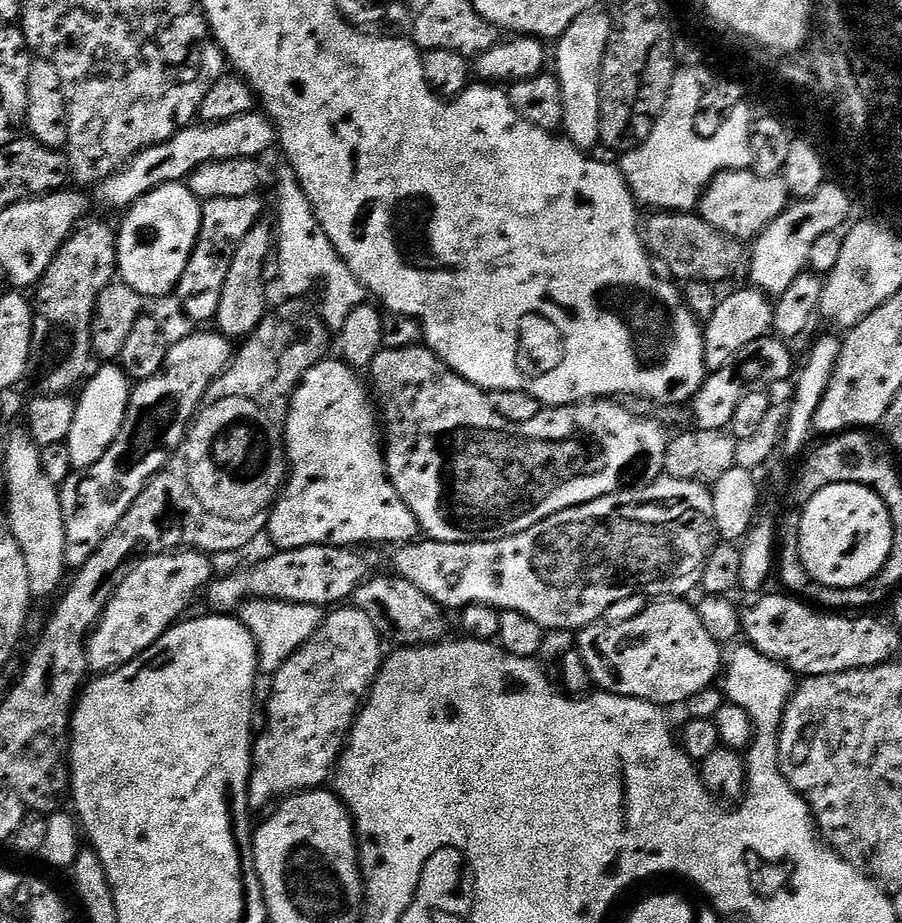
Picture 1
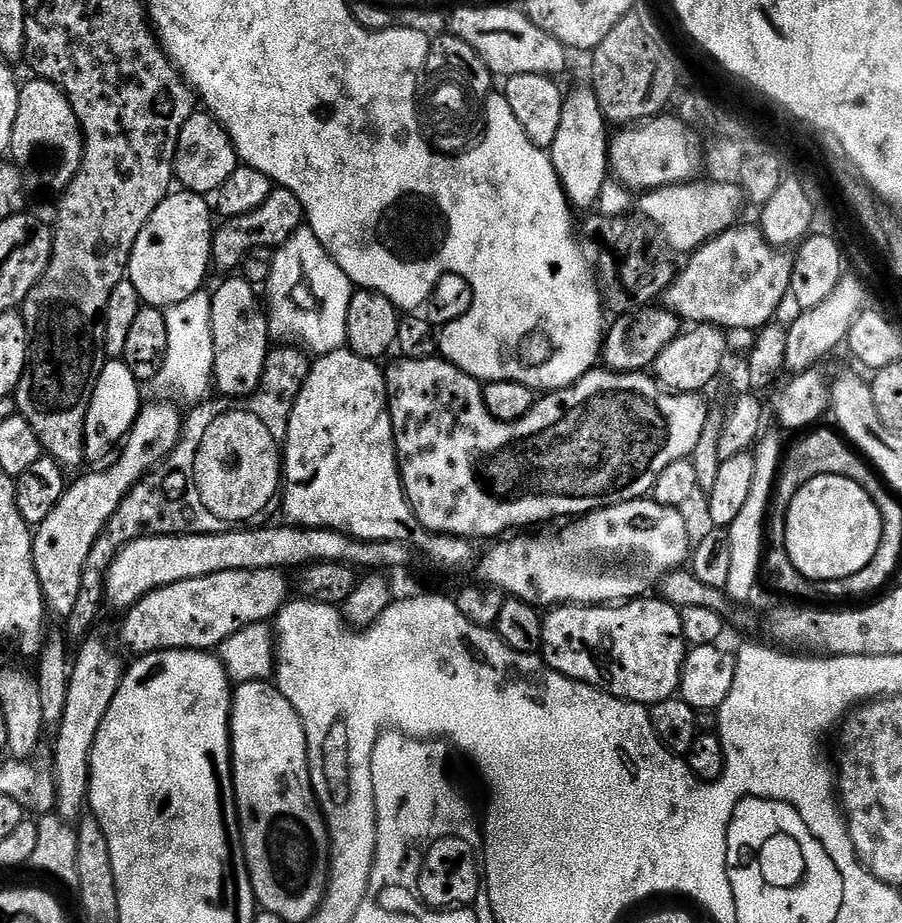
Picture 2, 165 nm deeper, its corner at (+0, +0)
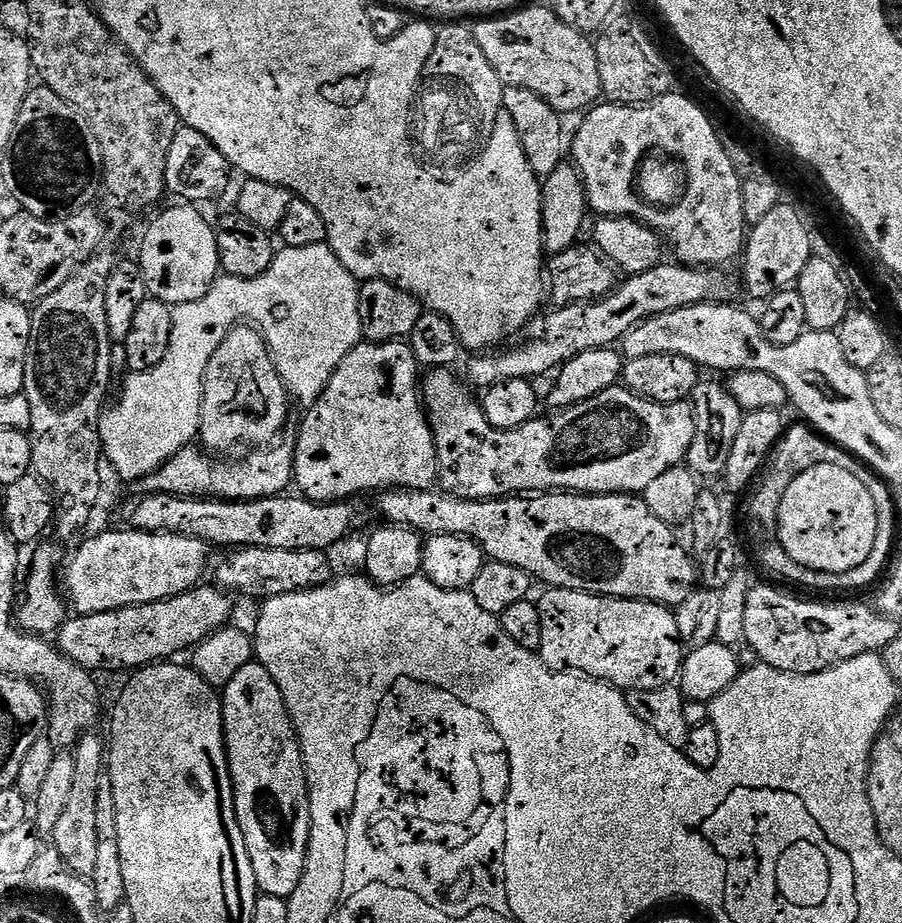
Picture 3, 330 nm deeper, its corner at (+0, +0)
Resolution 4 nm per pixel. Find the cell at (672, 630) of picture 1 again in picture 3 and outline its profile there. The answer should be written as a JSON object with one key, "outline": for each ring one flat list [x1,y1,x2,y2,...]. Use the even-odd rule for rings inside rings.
{"outline":[[549,587,548,593,538,600,540,605,540,617,542,618,542,646,539,650,540,661,551,668,553,672,573,671,577,674,590,676,594,680,605,680,621,690,654,690,655,688,667,688,681,674,681,665,685,660,686,648,681,643,676,613,671,607,663,604,651,604,648,600,622,600,619,596,596,596,593,592,579,592,573,588]]}

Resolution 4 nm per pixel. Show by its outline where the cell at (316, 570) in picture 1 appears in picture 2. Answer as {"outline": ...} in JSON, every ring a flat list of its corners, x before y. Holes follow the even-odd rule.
{"outline":[[281,569,254,571,226,571,210,574,202,578,190,578,182,582,168,584,147,592,137,604,127,609,124,625,120,628,120,640,132,654,165,652,175,648,198,648,216,650,224,640,240,629,252,624,271,621,289,599,287,576]]}

